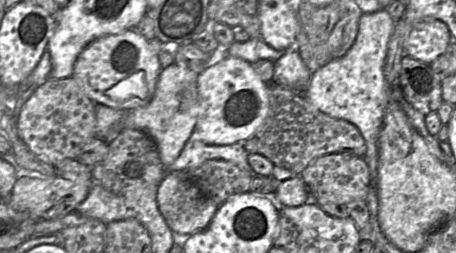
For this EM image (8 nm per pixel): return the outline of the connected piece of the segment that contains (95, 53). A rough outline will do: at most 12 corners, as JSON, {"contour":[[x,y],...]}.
{"contour":[[130,29],[89,43],[72,77],[95,104],[150,101],[161,70]]}

